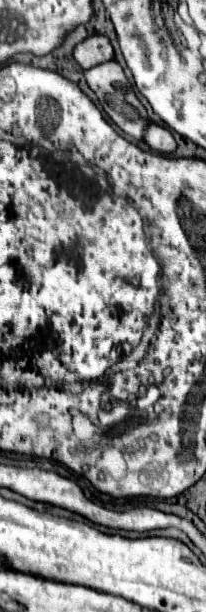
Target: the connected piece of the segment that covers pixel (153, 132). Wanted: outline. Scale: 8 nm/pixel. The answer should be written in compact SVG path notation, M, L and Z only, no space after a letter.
M155 123L147 125L143 141L153 151L157 151L157 153L171 153L171 151L175 151L175 139L173 139L173 135L167 129L163 129L163 127L155 125Z

